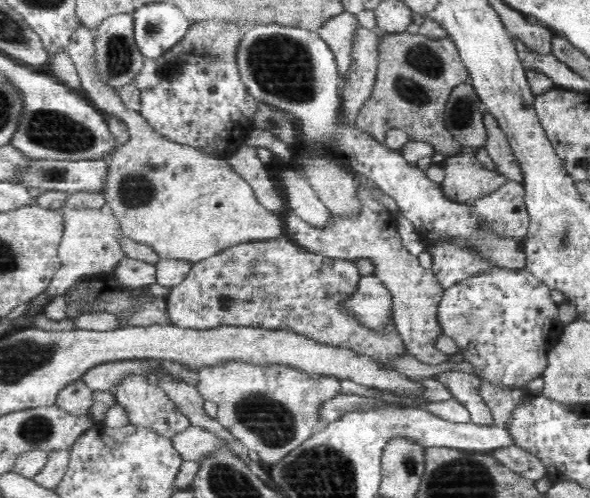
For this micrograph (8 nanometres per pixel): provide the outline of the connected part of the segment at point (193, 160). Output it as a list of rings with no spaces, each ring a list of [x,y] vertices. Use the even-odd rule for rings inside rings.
[[[82,23],[78,24],[70,36],[67,50],[79,75],[84,97],[99,110],[102,109],[121,119],[129,131],[128,143],[120,144],[120,147],[112,153],[110,160],[107,160],[108,181],[100,191],[106,200],[106,208],[114,211],[120,219],[126,238],[152,247],[160,258],[194,263],[208,260],[210,256],[216,256],[220,252],[226,252],[233,245],[269,242],[284,237],[286,229],[283,219],[261,206],[250,184],[233,170],[227,158],[214,157],[202,150],[176,144],[160,136],[140,112],[129,110],[124,106],[118,90],[109,89],[99,81],[93,67],[93,29],[87,28]]]

